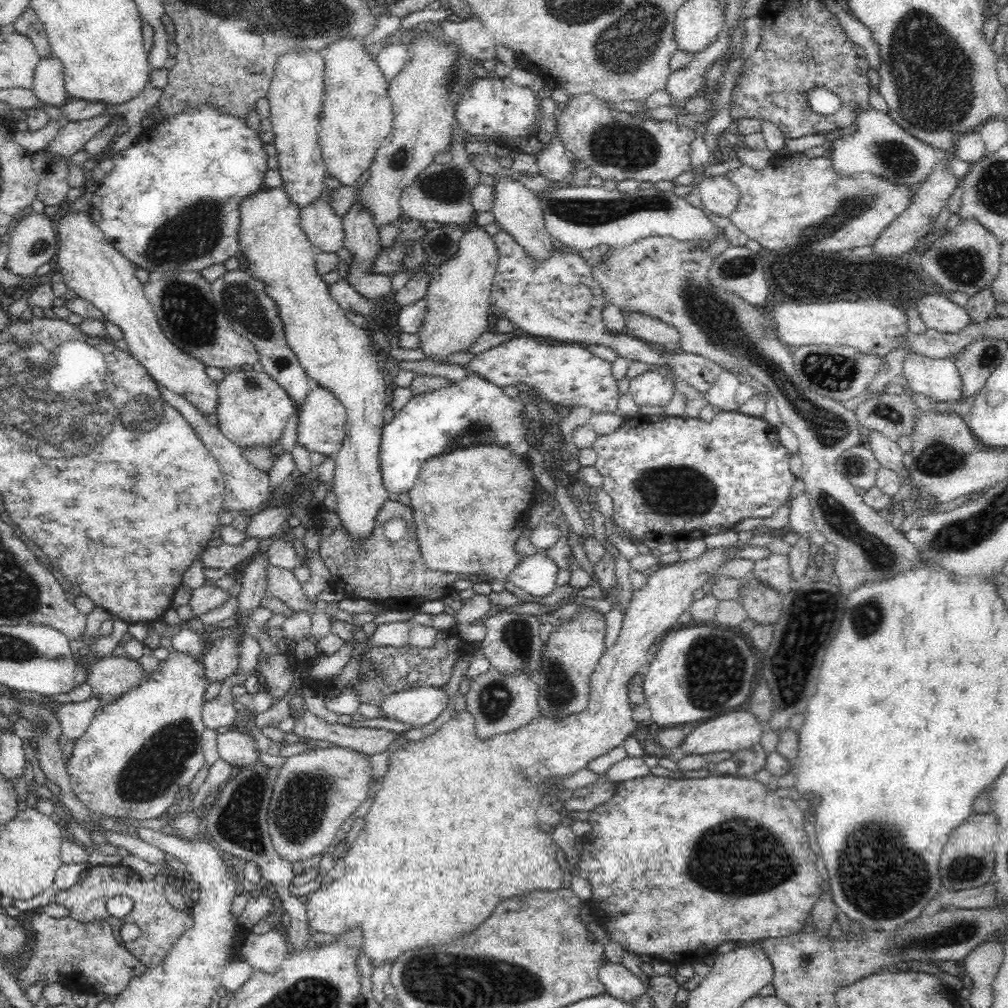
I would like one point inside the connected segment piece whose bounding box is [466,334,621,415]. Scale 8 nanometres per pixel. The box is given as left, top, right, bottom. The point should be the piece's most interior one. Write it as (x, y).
(567, 374)

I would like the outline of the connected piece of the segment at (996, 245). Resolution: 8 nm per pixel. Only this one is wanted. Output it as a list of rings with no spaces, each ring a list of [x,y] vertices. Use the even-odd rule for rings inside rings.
[[[977,220],[964,222],[952,230],[952,234],[944,234],[936,238],[924,256],[920,256],[923,272],[930,274],[934,282],[943,289],[960,292],[968,297],[988,289],[996,280],[1001,266],[1001,244],[994,235],[986,230]]]

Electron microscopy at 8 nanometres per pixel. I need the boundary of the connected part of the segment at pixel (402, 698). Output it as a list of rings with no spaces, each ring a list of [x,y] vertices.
[[[420,686],[388,695],[380,707],[385,716],[418,728],[430,724],[447,704],[442,687]]]

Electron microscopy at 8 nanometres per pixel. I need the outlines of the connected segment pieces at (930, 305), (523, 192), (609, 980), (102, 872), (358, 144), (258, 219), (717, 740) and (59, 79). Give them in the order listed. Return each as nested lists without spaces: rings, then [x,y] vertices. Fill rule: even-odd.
[[[929,294],[914,305],[926,328],[941,333],[960,332],[970,323],[969,312],[962,305],[954,304],[944,296]]]
[[[511,178],[499,179],[492,189],[494,189],[494,206],[492,206],[491,211],[494,213],[495,220],[501,226],[501,230],[513,236],[514,240],[536,262],[550,258],[555,247],[552,245],[552,236],[545,227],[540,197],[528,190],[521,182]]]
[[[604,962],[598,970],[598,979],[608,994],[618,1001],[638,1001],[646,992],[646,986],[637,976],[637,972],[626,969],[622,963]]]
[[[102,861],[99,865],[90,866],[84,870],[80,874],[78,882],[74,886],[58,892],[54,896],[53,902],[68,908],[69,917],[82,924],[94,920],[109,922],[116,937],[118,937],[118,928],[122,924],[136,922],[141,930],[140,936],[132,942],[121,943],[132,955],[140,959],[140,962],[147,969],[154,969],[162,964],[168,951],[193,926],[193,918],[187,914],[187,910],[180,912],[169,902],[162,883],[155,879],[143,879],[138,872],[113,861]],[[113,896],[129,896],[133,899],[133,910],[128,916],[117,919],[106,911],[106,901]]]
[[[339,38],[321,52],[325,63],[324,96],[319,115],[318,140],[324,168],[339,186],[354,186],[370,168],[382,140],[390,134],[393,105],[389,84],[378,62],[364,52],[358,40]]]
[[[274,185],[265,191],[255,192],[240,204],[240,211],[238,246],[239,252],[246,256],[247,271],[265,284],[266,295],[274,301],[278,316],[281,317],[286,342],[311,382],[333,392],[347,412],[345,436],[335,460],[333,490],[336,492],[338,503],[336,512],[342,520],[342,525],[349,530],[350,537],[364,541],[371,536],[382,506],[390,499],[382,480],[379,446],[385,425],[384,410],[392,396],[386,395],[384,374],[378,367],[378,359],[374,357],[375,345],[369,331],[348,320],[345,310],[332,299],[328,284],[322,279],[322,275],[316,273],[314,260],[319,250],[308,240],[301,227],[300,208],[289,199],[282,187]]]
[[[744,709],[732,710],[724,716],[720,715],[710,722],[700,722],[700,726],[696,726],[694,732],[687,732],[682,744],[679,745],[685,755],[703,755],[710,752],[738,752],[738,750],[746,750],[760,743],[762,733],[766,729],[764,724],[756,722],[756,717],[752,712]]]
[[[57,57],[42,58],[36,66],[33,88],[34,95],[50,111],[64,106],[70,97],[64,83],[64,65]]]

